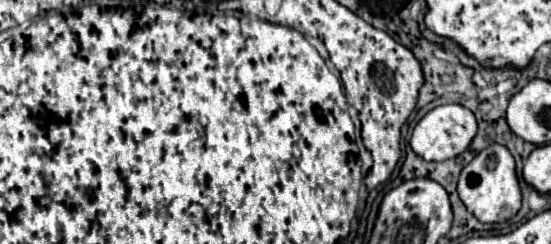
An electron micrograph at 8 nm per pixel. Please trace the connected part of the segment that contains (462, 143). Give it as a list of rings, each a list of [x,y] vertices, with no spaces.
[[[437,106],[431,112],[427,112],[421,122],[415,126],[411,136],[411,148],[426,161],[440,162],[447,158],[455,158],[463,153],[463,150],[471,144],[471,140],[477,134],[477,120],[473,112],[465,106]]]

